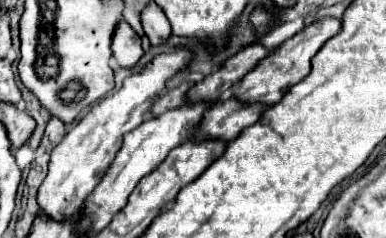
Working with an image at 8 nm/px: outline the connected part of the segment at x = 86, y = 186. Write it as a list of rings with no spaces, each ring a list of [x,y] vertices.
[[[182,49],[154,57],[154,61],[148,63],[142,73],[128,77],[120,91],[106,95],[100,103],[96,103],[88,111],[88,115],[78,125],[74,125],[66,133],[66,137],[52,151],[48,175],[40,185],[38,197],[36,197],[40,211],[46,217],[54,221],[62,221],[76,215],[76,211],[84,205],[84,199],[96,187],[100,173],[104,173],[106,167],[114,161],[118,149],[122,147],[124,133],[136,129],[142,123],[142,117],[152,107],[156,93],[164,89],[166,79],[172,77],[182,67],[186,67],[190,59],[192,59],[192,53]]]

